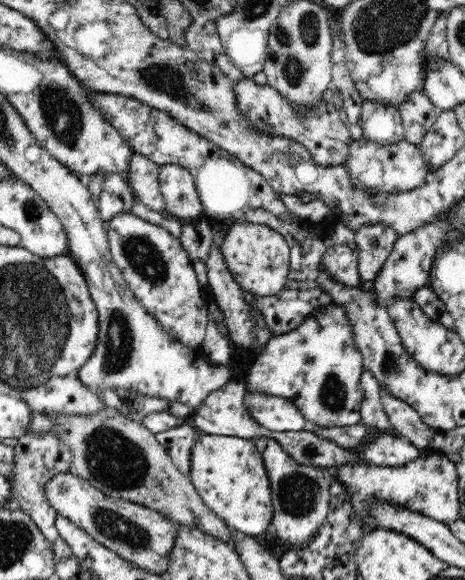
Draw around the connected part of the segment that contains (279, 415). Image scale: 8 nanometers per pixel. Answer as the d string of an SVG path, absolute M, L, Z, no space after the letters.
M247 386L245 393L243 405L259 425L271 431L306 429L306 419L291 400L252 391Z

